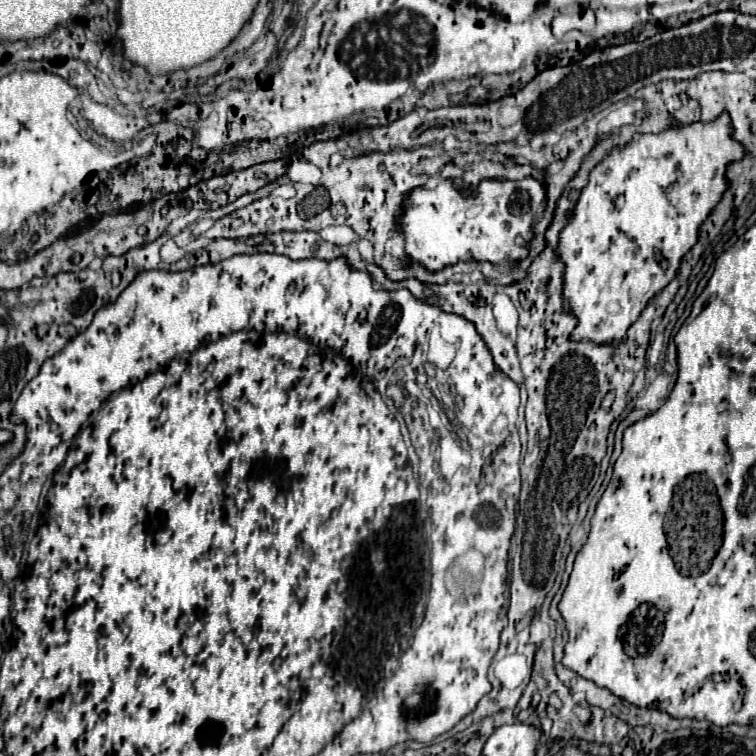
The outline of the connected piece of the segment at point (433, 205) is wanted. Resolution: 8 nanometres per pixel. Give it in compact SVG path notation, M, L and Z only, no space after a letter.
M524 178L520 182L504 180L482 180L476 196L466 196L458 192L452 180L440 182L434 190L416 188L406 200L402 232L404 232L404 252L410 260L420 262L430 272L438 272L444 266L474 258L478 262L492 262L498 266L514 264L526 258L528 248L518 246L514 238L520 234L524 240L532 238L532 222L538 214L540 204L546 198L546 190L534 178Z

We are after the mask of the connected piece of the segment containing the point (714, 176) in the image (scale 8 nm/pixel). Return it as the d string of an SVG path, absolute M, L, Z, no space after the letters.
M722 112L716 120L712 122L692 122L692 124L678 124L678 126L670 126L660 134L636 134L632 138L632 142L628 142L622 148L612 148L608 152L608 156L596 164L590 170L588 176L588 184L582 188L580 198L572 210L572 214L568 216L568 224L562 228L560 236L558 236L558 248L556 254L560 256L562 264L564 264L564 310L570 312L572 316L578 318L576 328L572 330L570 338L572 340L586 340L592 344L620 344L626 338L628 328L632 326L632 322L636 322L636 318L640 316L640 312L648 306L648 302L660 294L660 290L664 286L668 286L668 282L672 282L672 278L676 278L676 274L680 272L680 262L684 258L684 254L688 250L692 250L692 246L696 244L698 232L702 222L708 218L708 214L716 208L716 202L720 202L724 190L728 190L728 178L726 178L726 168L730 162L744 158L744 146L740 142L736 142L734 134L732 134L732 120L728 112Z

